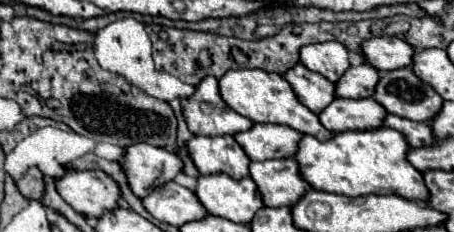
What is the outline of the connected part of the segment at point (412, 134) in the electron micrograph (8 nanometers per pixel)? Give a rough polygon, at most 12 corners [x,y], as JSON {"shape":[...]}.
{"shape":[[387,115],[385,127],[401,131],[411,147],[433,145],[429,123]]}

